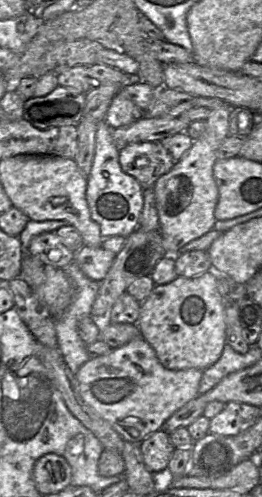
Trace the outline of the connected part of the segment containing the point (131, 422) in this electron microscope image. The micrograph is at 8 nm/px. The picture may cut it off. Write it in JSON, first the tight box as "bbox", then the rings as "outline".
{"bbox":[75,337,203,443],"outline":[[[137,337],[127,344],[112,349],[108,354],[89,359],[75,374],[79,391],[86,404],[105,419],[125,440],[139,443],[154,432],[164,428],[167,420],[189,401],[199,396],[199,385],[203,371],[195,368],[169,370],[159,362],[153,348]]]}

